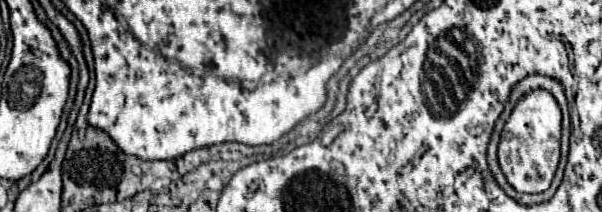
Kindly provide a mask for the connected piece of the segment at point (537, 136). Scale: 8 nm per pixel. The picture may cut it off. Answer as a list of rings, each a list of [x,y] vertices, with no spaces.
[[[536,88],[518,100],[502,128],[498,142],[500,168],[516,192],[540,194],[550,188],[560,162],[560,130],[560,106],[548,90]]]

